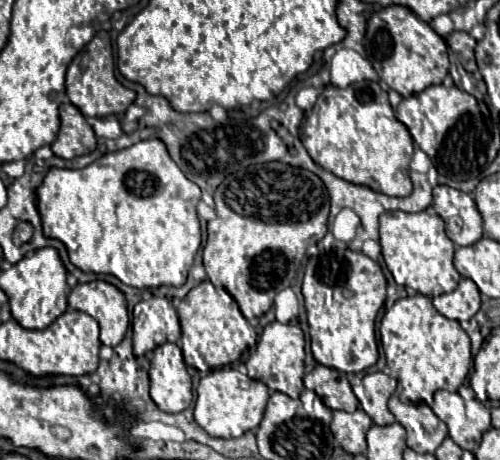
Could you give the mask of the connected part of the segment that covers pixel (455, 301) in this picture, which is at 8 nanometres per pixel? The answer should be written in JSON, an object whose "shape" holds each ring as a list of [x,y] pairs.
{"shape":[[[461,279],[455,291],[435,297],[433,305],[447,319],[469,321],[481,307],[481,293],[471,279]]]}

